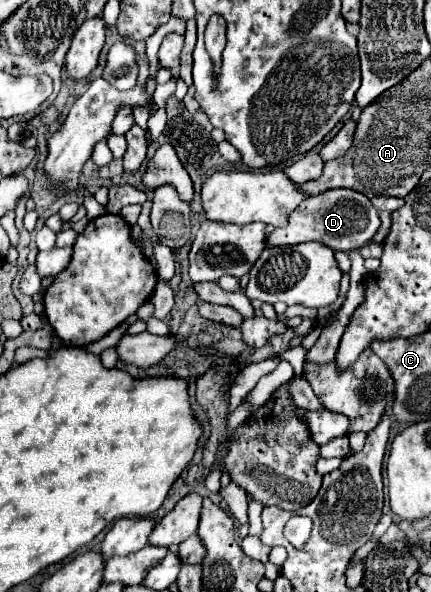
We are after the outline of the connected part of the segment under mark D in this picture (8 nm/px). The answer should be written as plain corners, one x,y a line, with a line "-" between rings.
334,189
304,199
288,217
288,225
282,229
274,229
264,243
266,247
276,247
276,245
298,245
318,241
330,247
332,251
350,251
366,245
374,237
378,227
380,227
378,211
372,207
366,195
352,189

